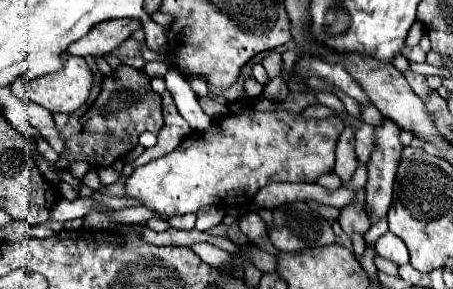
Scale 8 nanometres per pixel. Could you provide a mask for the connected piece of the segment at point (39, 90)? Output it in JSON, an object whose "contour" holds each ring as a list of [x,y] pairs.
{"contour":[[[64,54],[62,62],[62,70],[28,82],[30,93],[26,95],[29,100],[52,114],[76,112],[86,102],[92,86],[92,72],[84,58]]]}

